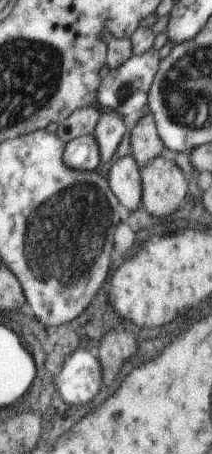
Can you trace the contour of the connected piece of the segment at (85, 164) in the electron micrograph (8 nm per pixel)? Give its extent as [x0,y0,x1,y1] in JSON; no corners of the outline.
[64,135,101,171]

